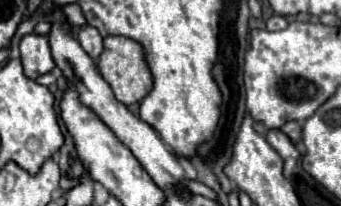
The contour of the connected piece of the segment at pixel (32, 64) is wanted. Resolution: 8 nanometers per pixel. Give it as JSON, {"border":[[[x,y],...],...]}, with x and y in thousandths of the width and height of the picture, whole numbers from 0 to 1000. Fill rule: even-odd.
{"border":[[[70,170],[59,199],[59,286],[70,316],[70,364],[88,383],[111,383],[164,325],[135,170]]]}

